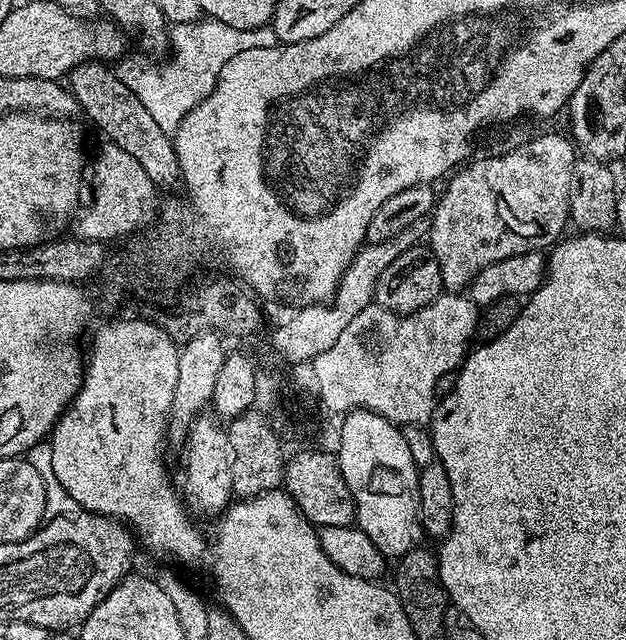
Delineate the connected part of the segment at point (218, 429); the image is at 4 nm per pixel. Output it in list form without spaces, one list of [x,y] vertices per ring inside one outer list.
[[[209,413],[198,415],[184,441],[183,450],[185,450],[184,502],[201,515],[216,516],[224,512],[234,498],[234,493],[231,485],[231,441],[222,420]]]

